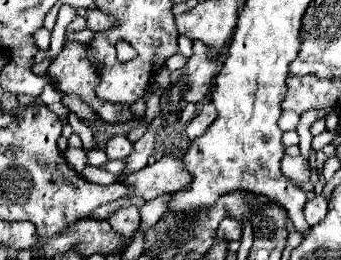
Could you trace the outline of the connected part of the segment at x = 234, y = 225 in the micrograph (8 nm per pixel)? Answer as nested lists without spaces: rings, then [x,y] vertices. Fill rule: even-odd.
[[[224,218],[218,226],[218,238],[224,238],[228,242],[232,240],[240,240],[242,236],[242,222],[232,220],[232,218]]]

